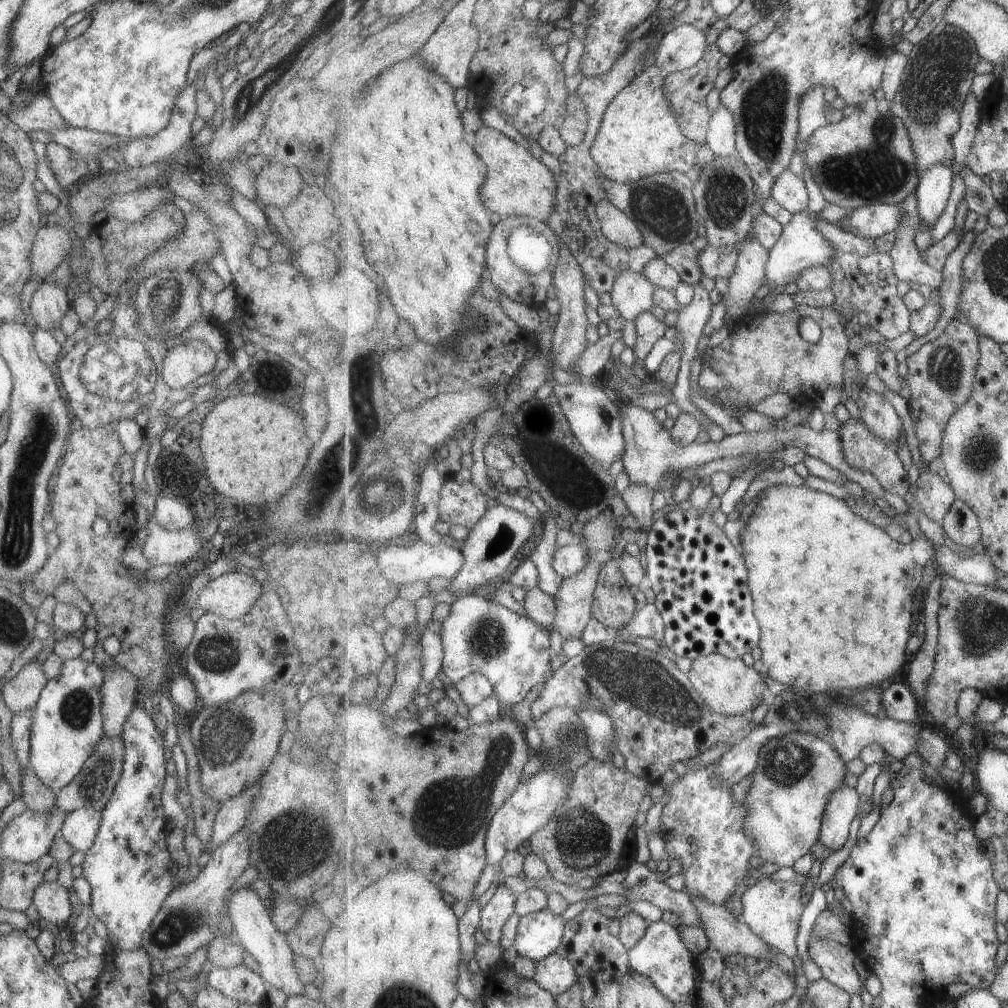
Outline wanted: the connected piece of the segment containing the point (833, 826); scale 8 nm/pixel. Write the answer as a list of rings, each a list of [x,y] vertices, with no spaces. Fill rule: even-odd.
[[[847,784],[832,796],[821,833],[821,842],[825,845],[825,850],[836,852],[846,846],[846,842],[850,840],[852,822],[860,816],[861,800],[860,790]]]

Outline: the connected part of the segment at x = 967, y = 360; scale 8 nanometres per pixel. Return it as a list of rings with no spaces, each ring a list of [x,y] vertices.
[[[955,318],[938,338],[906,360],[909,366],[906,380],[913,394],[909,406],[925,462],[943,457],[948,426],[974,395],[982,359],[981,339],[976,327]]]

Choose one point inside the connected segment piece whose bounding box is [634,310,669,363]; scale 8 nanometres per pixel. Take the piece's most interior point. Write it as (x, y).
(650, 330)

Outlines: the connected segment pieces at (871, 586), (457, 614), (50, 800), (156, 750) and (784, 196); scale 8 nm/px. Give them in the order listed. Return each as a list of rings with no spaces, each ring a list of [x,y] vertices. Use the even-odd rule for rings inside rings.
[[[786,484],[772,486],[758,493],[756,497],[756,510],[741,532],[742,549],[747,558],[748,568],[751,570],[751,587],[755,595],[756,616],[763,623],[763,661],[770,666],[768,676],[791,686],[797,692],[825,692],[831,695],[846,693],[846,690],[856,688],[885,688],[891,680],[894,680],[904,666],[908,664],[908,642],[912,638],[912,624],[914,624],[914,596],[918,588],[924,584],[924,566],[930,564],[934,554],[934,544],[928,540],[925,534],[912,543],[900,543],[894,539],[884,528],[869,522],[859,516],[843,499],[831,496],[824,492],[810,490],[806,486],[789,486]],[[874,628],[884,628],[882,632],[874,634]]]
[[[466,594],[456,600],[456,602],[452,605],[449,617],[444,621],[445,663],[442,674],[445,679],[449,679],[454,684],[460,683],[461,680],[464,680],[467,676],[470,676],[470,674],[475,672],[486,674],[486,676],[488,676],[488,678],[490,678],[490,680],[494,683],[495,692],[503,704],[520,704],[522,700],[526,700],[526,698],[528,698],[528,694],[532,692],[532,689],[536,687],[543,689],[544,686],[552,680],[552,677],[555,676],[554,668],[552,668],[552,659],[555,657],[555,654],[551,651],[550,640],[552,640],[550,628],[542,626],[542,624],[536,622],[536,620],[529,616],[520,616],[520,614],[509,610],[506,606],[497,603],[495,600],[487,600],[484,596],[480,596],[480,594]]]
[[[30,766],[22,769],[22,772],[23,794],[21,799],[26,803],[26,809],[34,813],[50,813],[57,803],[56,794],[40,782]]]
[[[141,703],[130,712],[121,740],[125,745],[123,772],[101,812],[95,842],[85,852],[86,860],[80,866],[92,888],[90,913],[106,925],[109,938],[119,949],[137,950],[141,948],[143,932],[178,885],[174,874],[168,872],[168,820],[161,804],[168,774],[164,738]]]
[[[790,169],[776,182],[773,198],[793,215],[806,212],[812,202],[806,180],[802,174],[794,174]]]

